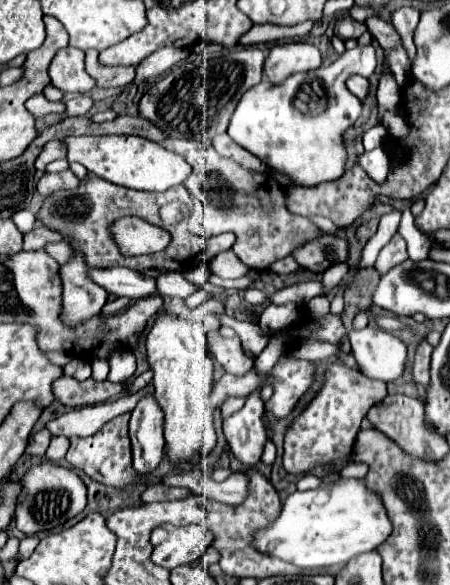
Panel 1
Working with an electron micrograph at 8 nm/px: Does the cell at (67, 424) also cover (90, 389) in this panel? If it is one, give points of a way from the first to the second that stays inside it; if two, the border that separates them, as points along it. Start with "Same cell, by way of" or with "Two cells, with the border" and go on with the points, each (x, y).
Two cells, with the border (68, 410), (102, 404), (120, 397), (125, 392)

